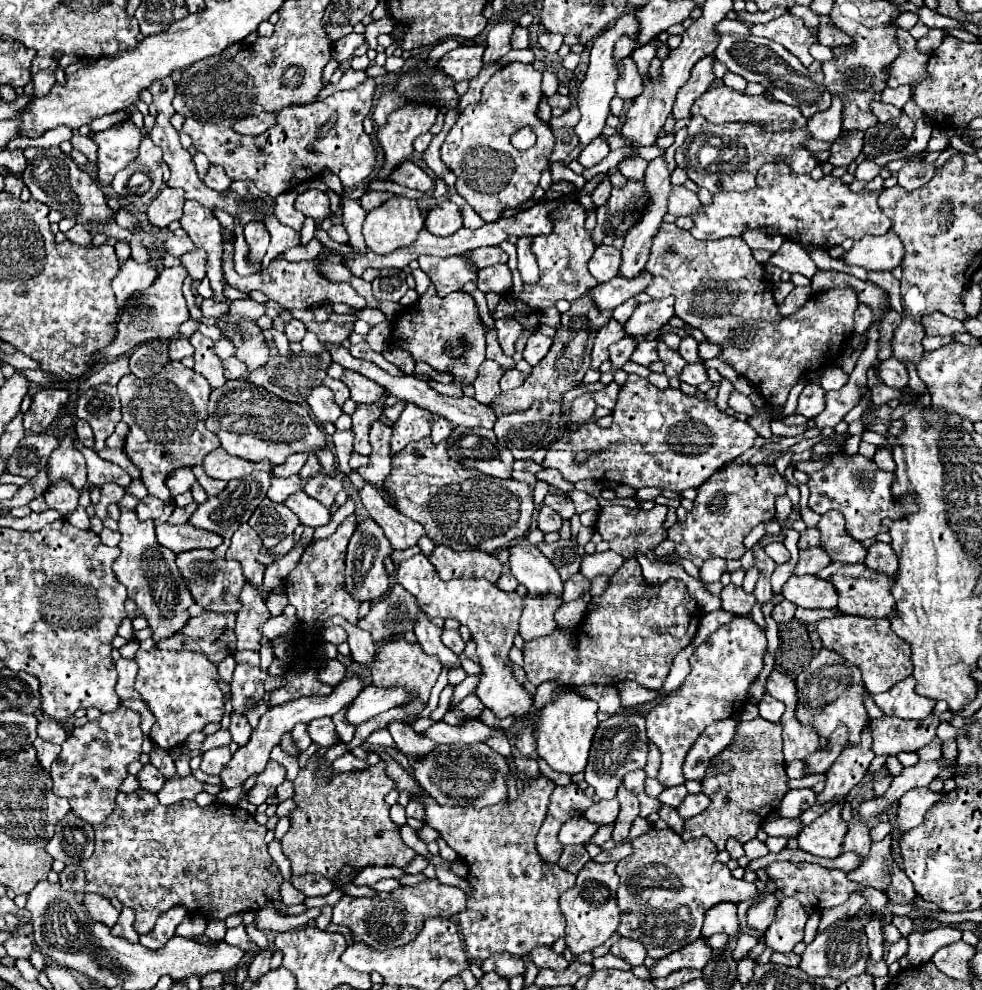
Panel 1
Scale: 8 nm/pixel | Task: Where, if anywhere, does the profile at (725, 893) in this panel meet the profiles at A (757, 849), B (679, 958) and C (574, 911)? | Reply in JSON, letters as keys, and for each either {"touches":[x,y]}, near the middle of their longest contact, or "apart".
{"A":"apart","B":{"touches":[677,949]},"C":{"touches":[615,896]}}

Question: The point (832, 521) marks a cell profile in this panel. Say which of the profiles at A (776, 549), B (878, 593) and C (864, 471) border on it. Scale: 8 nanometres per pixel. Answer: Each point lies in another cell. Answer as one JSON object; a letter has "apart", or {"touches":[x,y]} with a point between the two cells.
{"A":"apart","B":{"touches":[847,564]},"C":{"touches":[844,524]}}

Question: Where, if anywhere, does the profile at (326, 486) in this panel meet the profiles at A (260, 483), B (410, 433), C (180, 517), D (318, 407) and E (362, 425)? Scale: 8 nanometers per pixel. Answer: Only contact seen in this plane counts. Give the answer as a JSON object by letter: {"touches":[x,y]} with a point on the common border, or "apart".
{"A":"apart","B":"apart","C":"apart","D":"apart","E":"apart"}

